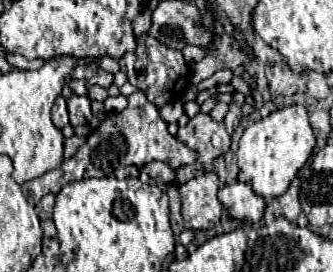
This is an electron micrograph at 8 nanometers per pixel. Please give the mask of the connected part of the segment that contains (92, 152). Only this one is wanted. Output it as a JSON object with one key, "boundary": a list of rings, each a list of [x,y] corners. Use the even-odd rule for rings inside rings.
{"boundary":[[[136,91],[128,97],[128,107],[122,113],[108,115],[98,129],[88,135],[86,143],[76,151],[74,157],[65,159],[56,169],[44,173],[38,179],[26,181],[26,191],[28,191],[28,201],[38,203],[46,193],[58,193],[64,185],[70,181],[90,179],[90,177],[106,177],[110,175],[110,169],[126,167],[126,165],[136,165],[142,167],[144,161],[164,161],[172,169],[178,169],[182,165],[188,165],[196,161],[196,153],[190,151],[184,143],[180,143],[176,137],[168,133],[166,123],[162,121],[158,109],[146,99],[142,91]]]}

